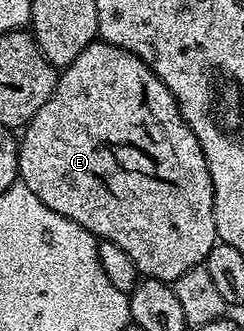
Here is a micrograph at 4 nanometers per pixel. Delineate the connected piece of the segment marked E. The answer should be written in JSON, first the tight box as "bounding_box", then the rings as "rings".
{"bounding_box":[17,39,218,283],"rings":[[[100,39],[83,47],[83,51],[79,51],[76,59],[60,70],[57,86],[51,99],[47,99],[47,103],[43,103],[39,111],[35,111],[28,125],[24,126],[24,133],[25,138],[23,136],[20,138],[17,150],[17,171],[20,184],[29,189],[33,197],[47,203],[52,213],[58,213],[79,223],[90,235],[101,241],[110,241],[115,243],[115,247],[123,247],[123,251],[131,255],[131,263],[135,263],[138,274],[155,281],[172,283],[179,279],[179,275],[191,271],[197,265],[204,265],[211,247],[218,244],[211,175],[207,171],[207,159],[203,159],[199,139],[195,139],[191,127],[183,119],[171,91],[167,91],[167,87],[155,76],[151,67],[147,67],[143,59],[131,55],[131,51],[123,51]]]}

